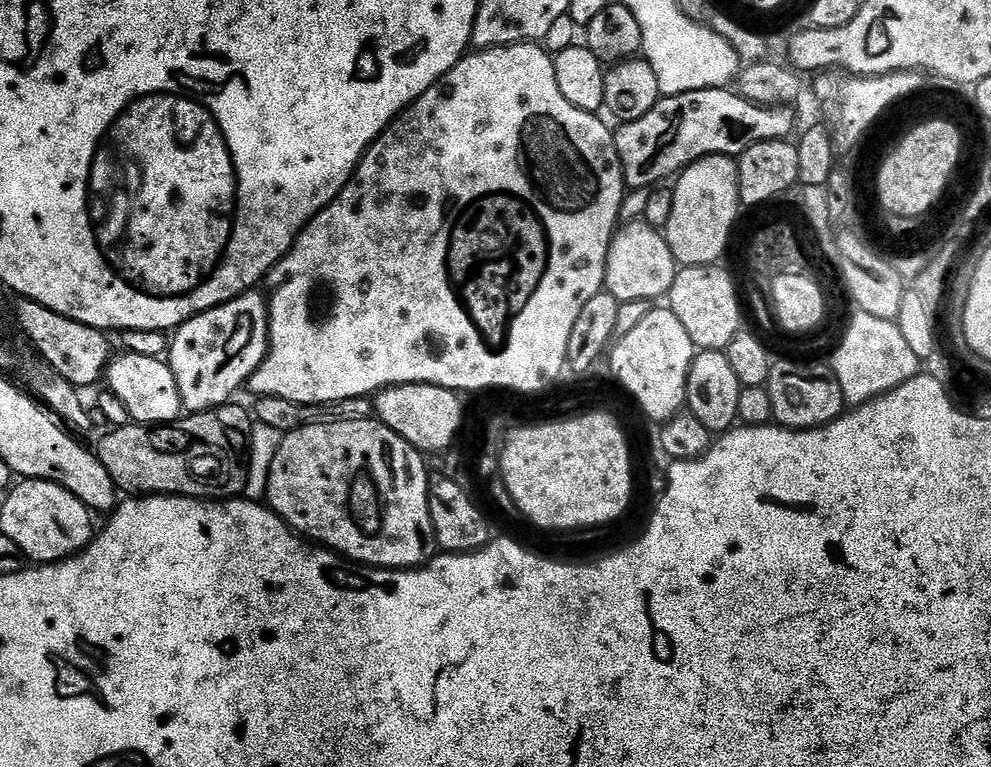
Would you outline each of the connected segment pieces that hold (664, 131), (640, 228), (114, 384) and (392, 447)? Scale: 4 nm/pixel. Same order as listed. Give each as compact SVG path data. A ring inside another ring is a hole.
M707 88L663 97L650 110L650 114L642 114L642 118L621 123L615 129L614 135L618 158L624 171L624 183L629 189L634 189L659 185L667 181L664 180L667 176L675 177L703 156L721 155L736 158L758 141L787 139L793 135L793 128L795 131L796 119L795 111L791 107L757 106L731 89Z
M628 222L617 231L610 242L606 258L604 286L607 292L621 302L626 300L651 300L667 297L674 282L678 265L668 245L667 235L661 229L651 228L643 222Z
M124 352L108 365L106 388L121 400L129 412L130 421L145 426L173 424L181 419L182 405L178 394L178 382L172 368L161 357Z
M375 418L305 424L303 428L296 428L287 433L278 446L278 454L274 454L274 466L270 466L266 504L276 515L284 519L284 523L293 532L339 554L345 561L374 568L419 568L421 564L426 564L432 559L438 548L432 525L432 515L430 514L430 502L428 501L430 471L428 472L427 466L424 465L424 460L425 457L415 451L411 444L406 443L398 434L394 434L394 430L390 430Z

